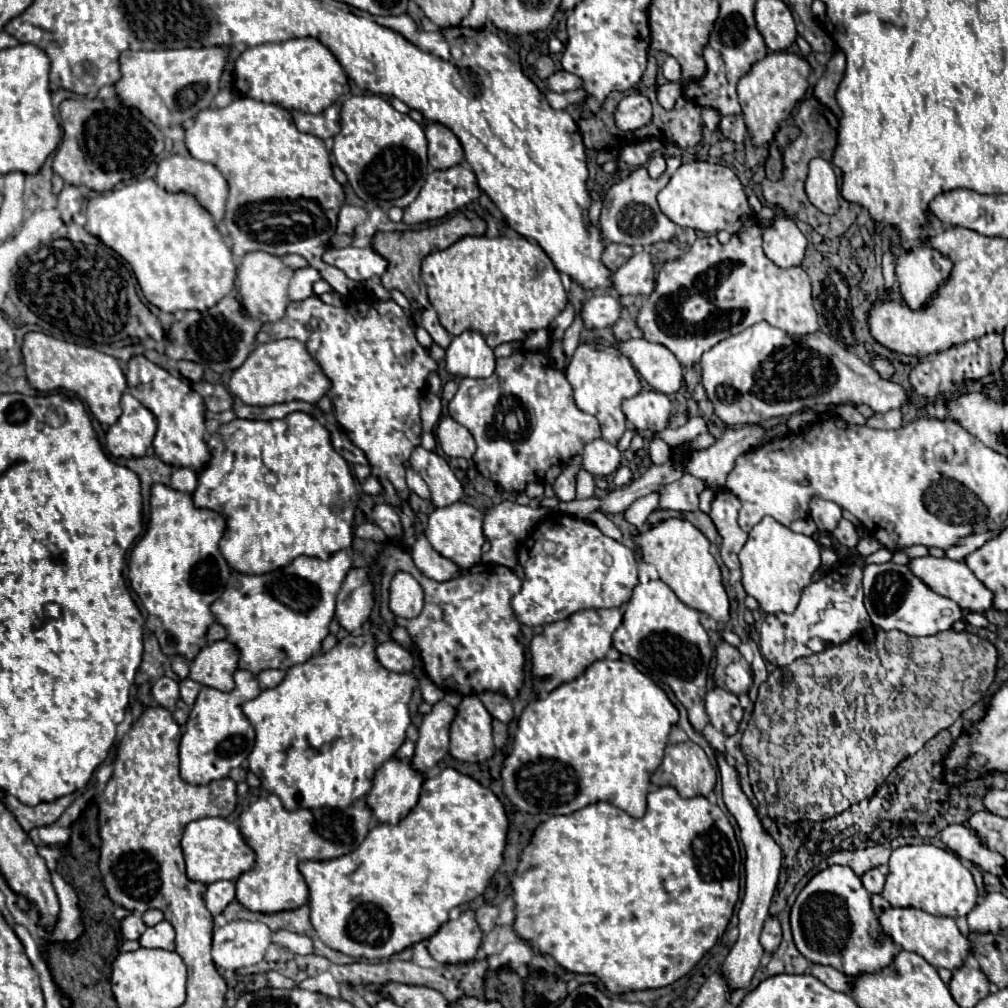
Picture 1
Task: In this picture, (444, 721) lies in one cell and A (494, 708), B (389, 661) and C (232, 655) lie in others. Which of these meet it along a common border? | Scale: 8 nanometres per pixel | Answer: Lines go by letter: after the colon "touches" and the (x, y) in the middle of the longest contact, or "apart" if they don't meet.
A: apart
B: apart
C: apart

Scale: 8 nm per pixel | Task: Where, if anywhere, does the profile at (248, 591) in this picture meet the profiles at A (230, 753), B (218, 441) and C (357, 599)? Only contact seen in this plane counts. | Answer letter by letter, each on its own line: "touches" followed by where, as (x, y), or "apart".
A: touches (248, 671)
B: touches (290, 563)
C: touches (338, 592)

